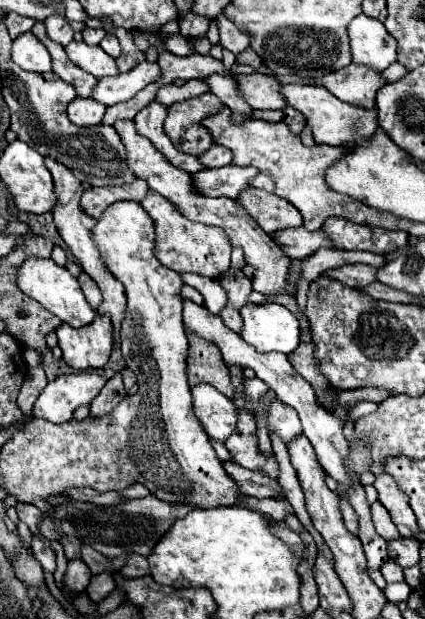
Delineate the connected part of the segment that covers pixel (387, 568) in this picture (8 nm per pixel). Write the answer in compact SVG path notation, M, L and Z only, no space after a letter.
M385 561L381 565L381 573L385 577L387 583L395 583L395 581L403 581L403 569L395 563L395 561Z

